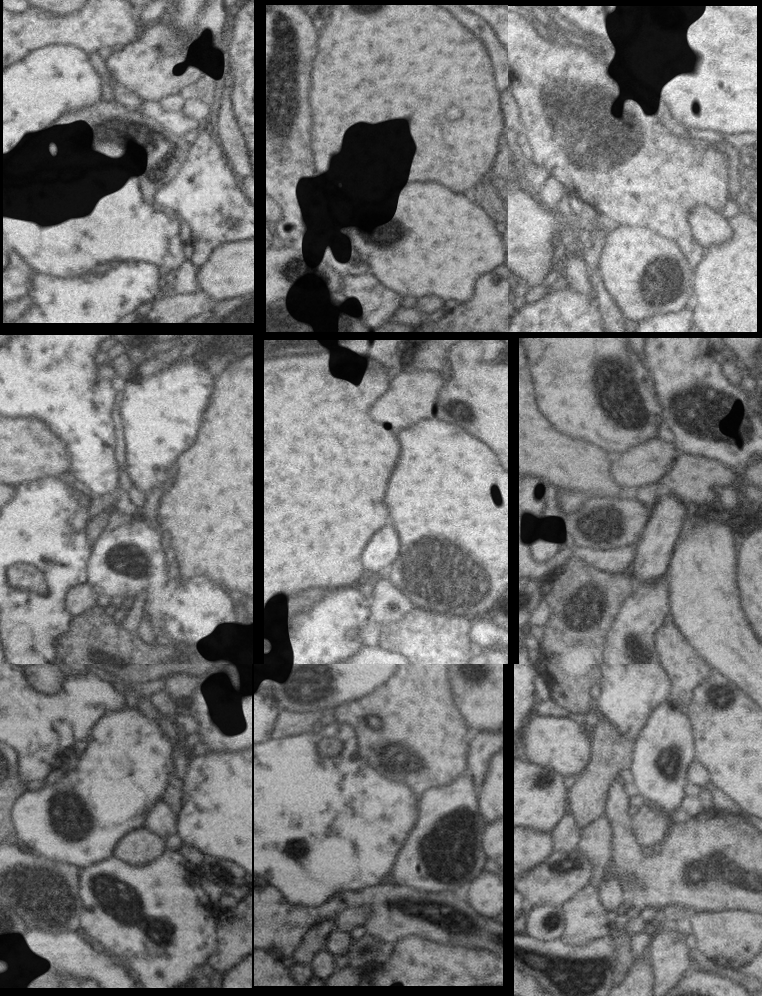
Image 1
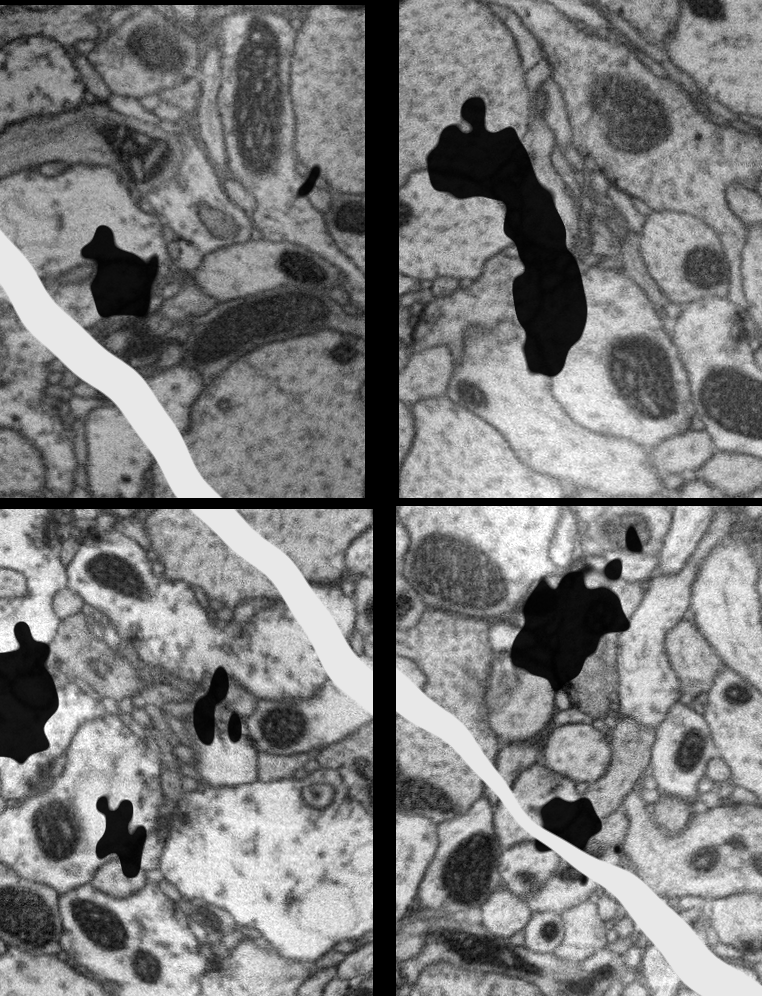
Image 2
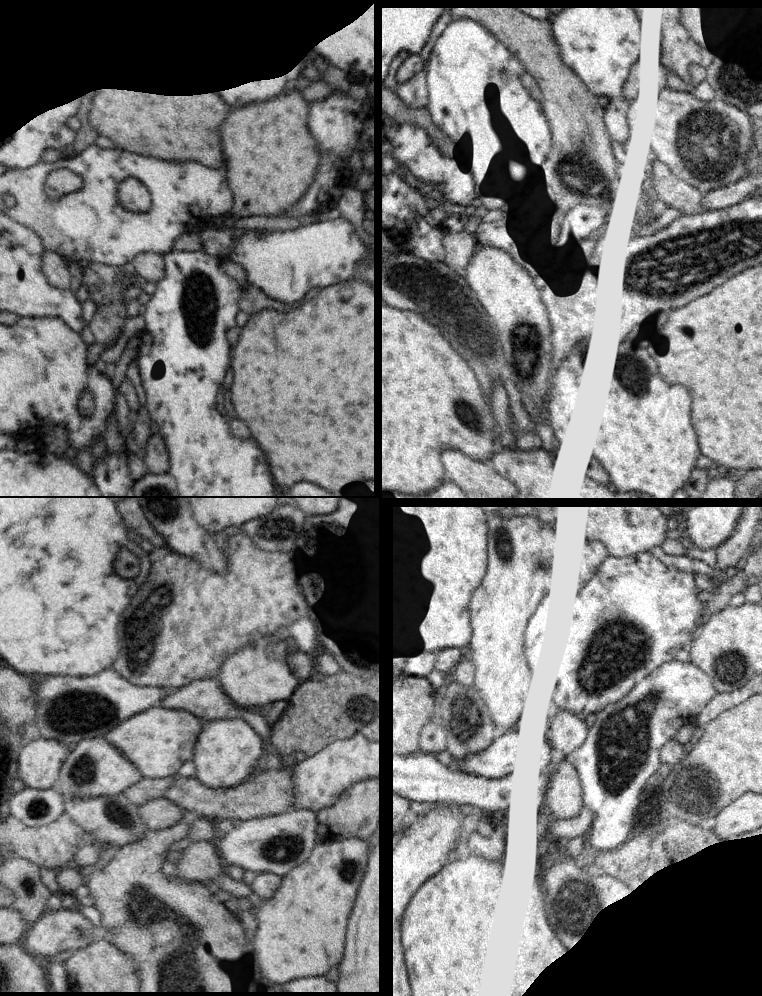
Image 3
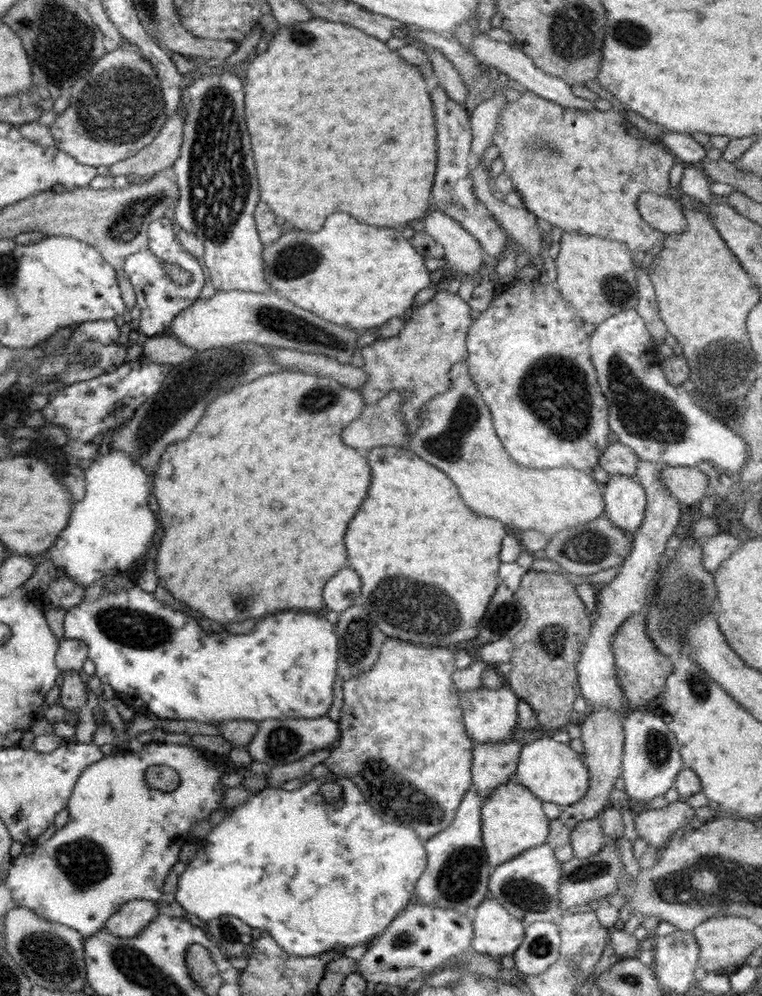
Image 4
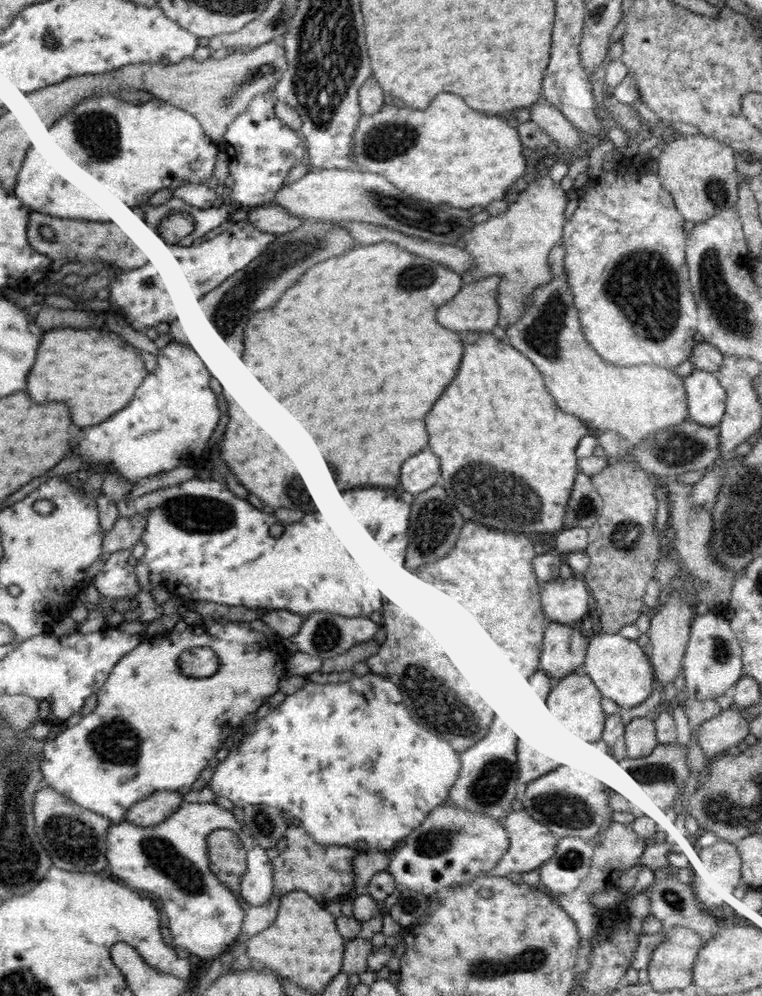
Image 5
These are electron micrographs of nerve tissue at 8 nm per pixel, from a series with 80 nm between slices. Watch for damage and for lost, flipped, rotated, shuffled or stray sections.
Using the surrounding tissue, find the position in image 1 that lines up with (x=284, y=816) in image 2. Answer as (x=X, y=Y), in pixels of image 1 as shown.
(x=296, y=768)

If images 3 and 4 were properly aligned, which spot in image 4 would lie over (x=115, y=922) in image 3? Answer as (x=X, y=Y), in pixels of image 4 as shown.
(x=680, y=914)

